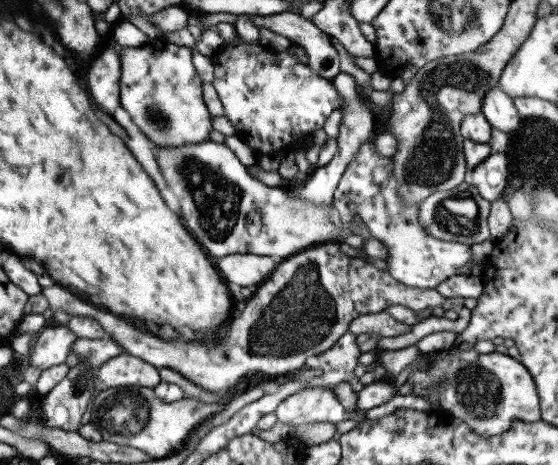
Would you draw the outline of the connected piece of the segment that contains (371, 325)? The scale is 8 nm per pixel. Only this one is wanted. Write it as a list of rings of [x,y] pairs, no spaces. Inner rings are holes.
[[[379,311],[371,314],[361,314],[349,324],[348,332],[353,336],[359,334],[375,334],[381,337],[400,336],[408,332],[411,325],[407,326],[393,320],[387,311]]]

